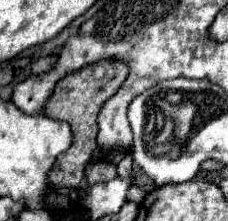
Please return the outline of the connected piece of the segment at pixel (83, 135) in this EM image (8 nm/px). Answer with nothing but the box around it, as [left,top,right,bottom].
[43,60,129,188]

